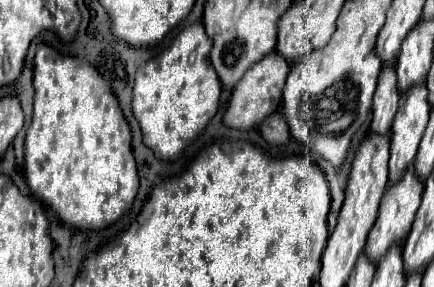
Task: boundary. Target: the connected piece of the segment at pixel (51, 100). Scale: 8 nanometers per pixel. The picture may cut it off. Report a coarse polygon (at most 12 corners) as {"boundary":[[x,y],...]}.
{"boundary":[[48,43],[24,143],[32,195],[104,229],[138,193],[108,81]]}

